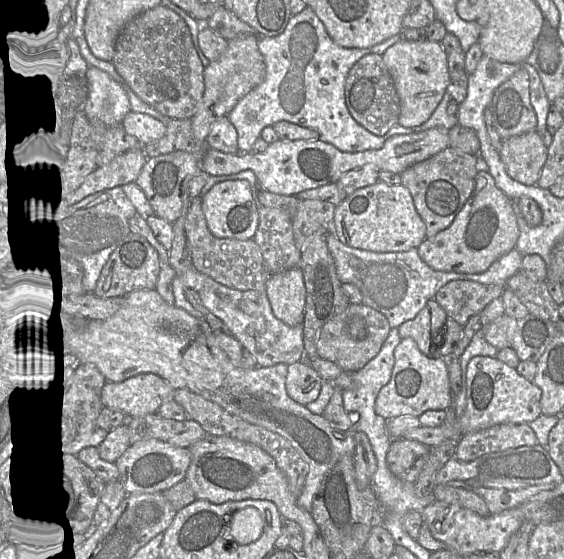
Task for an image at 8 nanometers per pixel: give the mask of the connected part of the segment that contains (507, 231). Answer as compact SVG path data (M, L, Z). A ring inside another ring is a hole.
M478 171L486 184L481 190L475 188L452 224L419 245L419 257L432 269L465 274L482 273L496 260L516 248L519 238L513 202L497 188L494 178L485 171Z

